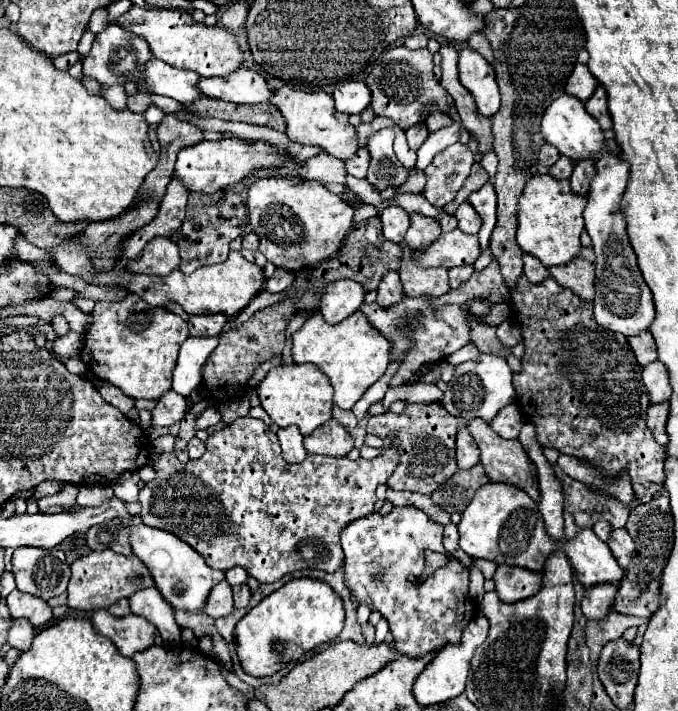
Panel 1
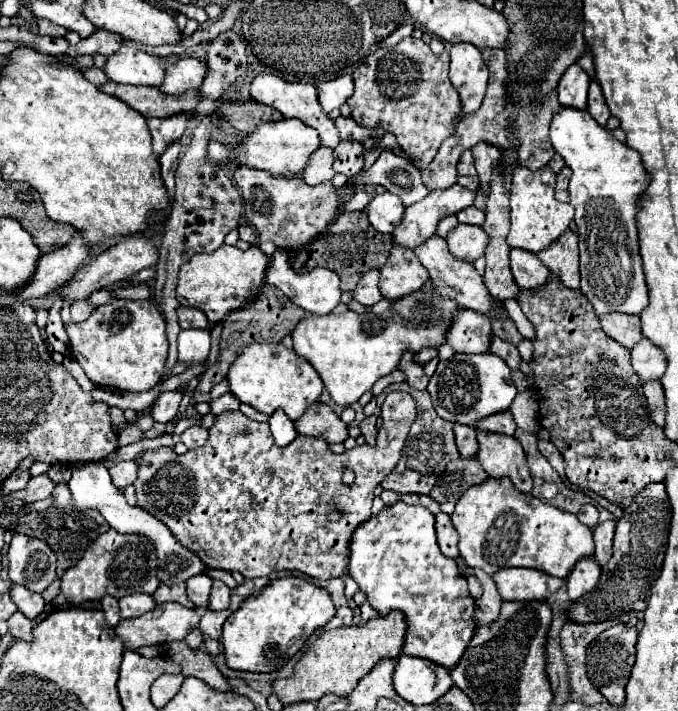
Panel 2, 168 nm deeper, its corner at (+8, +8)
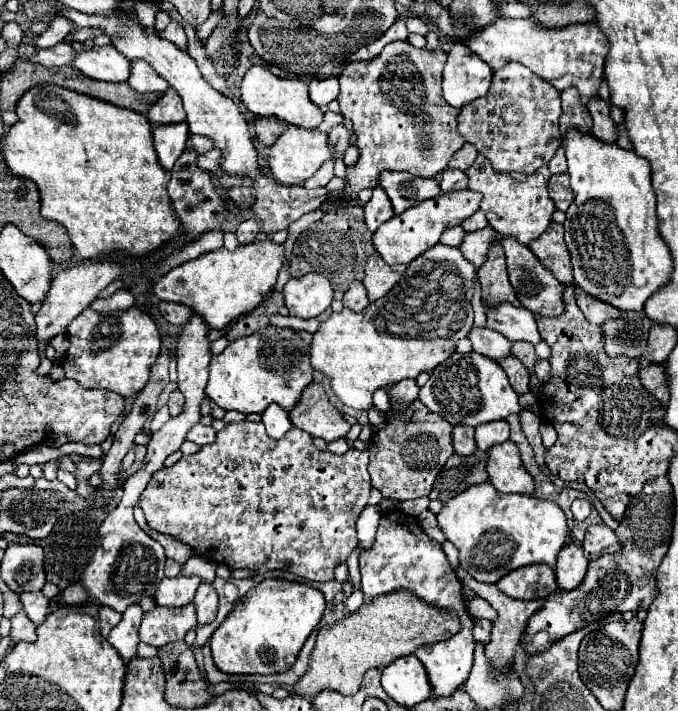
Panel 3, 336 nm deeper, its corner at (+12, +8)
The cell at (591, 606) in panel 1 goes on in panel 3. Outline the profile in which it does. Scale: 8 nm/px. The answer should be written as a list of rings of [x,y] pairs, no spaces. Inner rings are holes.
[[[568,542],[556,558],[554,574],[558,588],[560,590],[576,588],[584,580],[586,570],[588,570],[588,560],[582,552],[582,546],[578,542]]]

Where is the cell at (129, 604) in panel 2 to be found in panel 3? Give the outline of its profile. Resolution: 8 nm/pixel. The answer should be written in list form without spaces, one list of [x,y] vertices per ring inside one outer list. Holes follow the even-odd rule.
[[[128,606],[126,612],[122,614],[122,622],[112,628],[108,642],[110,646],[126,660],[126,664],[136,658],[136,648],[138,648],[138,628],[142,620],[142,610],[140,606]]]

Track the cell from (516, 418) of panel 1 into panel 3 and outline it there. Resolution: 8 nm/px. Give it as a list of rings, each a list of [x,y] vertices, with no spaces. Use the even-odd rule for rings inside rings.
[[[506,420],[488,422],[476,428],[476,444],[480,450],[490,450],[492,446],[506,442],[508,434],[510,434],[510,426]]]

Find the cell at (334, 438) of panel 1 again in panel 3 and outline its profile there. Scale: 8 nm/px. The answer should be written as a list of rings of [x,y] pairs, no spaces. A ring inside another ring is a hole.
[[[310,382],[302,390],[302,398],[290,410],[290,420],[296,428],[326,442],[344,438],[350,430],[344,414],[330,404],[320,382]]]

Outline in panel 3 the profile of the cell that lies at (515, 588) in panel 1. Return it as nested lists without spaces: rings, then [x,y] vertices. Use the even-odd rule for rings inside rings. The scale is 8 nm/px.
[[[536,564],[532,568],[520,568],[498,580],[500,592],[520,600],[534,600],[546,598],[552,594],[558,584],[554,580],[554,570],[548,564]]]

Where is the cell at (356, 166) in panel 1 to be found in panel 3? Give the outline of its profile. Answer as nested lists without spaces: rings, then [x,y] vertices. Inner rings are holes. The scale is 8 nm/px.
[[[344,124],[334,126],[334,128],[328,132],[328,136],[330,136],[330,140],[336,144],[336,148],[338,148],[336,152],[338,152],[338,154],[344,154],[346,148],[348,148],[348,138],[350,138],[346,126],[344,126]]]

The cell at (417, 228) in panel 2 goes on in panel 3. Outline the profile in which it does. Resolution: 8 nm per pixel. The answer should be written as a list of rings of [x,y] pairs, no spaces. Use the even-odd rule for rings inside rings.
[[[460,190],[460,192],[448,192],[448,194],[442,192],[438,198],[424,200],[424,204],[408,208],[408,212],[384,222],[374,232],[374,238],[372,238],[374,248],[386,264],[410,264],[416,256],[420,256],[420,252],[426,252],[428,248],[432,248],[432,244],[440,240],[444,230],[454,228],[462,224],[468,216],[472,216],[478,210],[480,200],[482,196],[472,190]]]

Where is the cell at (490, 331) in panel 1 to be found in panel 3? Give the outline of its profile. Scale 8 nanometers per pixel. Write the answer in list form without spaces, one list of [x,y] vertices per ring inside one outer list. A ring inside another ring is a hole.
[[[508,356],[508,360],[500,360],[500,366],[502,366],[502,370],[506,372],[506,376],[508,376],[508,380],[510,380],[514,392],[526,394],[526,392],[530,390],[530,388],[528,388],[530,374],[528,374],[528,370],[524,368],[524,364],[522,364],[518,358]]]

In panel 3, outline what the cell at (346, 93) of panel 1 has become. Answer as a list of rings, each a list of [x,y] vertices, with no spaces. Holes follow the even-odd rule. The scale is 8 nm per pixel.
[[[322,78],[322,80],[312,80],[308,84],[308,92],[310,92],[310,100],[316,106],[326,106],[332,100],[336,100],[338,96],[338,78]]]

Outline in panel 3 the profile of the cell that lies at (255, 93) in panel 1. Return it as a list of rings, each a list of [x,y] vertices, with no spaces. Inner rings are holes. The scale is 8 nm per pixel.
[[[144,60],[130,62],[128,84],[136,92],[166,92],[168,90],[168,82],[154,68],[150,68]]]

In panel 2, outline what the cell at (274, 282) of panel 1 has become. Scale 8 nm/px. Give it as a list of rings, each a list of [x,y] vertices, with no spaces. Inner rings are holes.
[[[276,250],[270,258],[270,266],[266,270],[266,282],[268,284],[274,284],[276,288],[280,288],[288,298],[294,300],[294,304],[298,304],[300,308],[304,308],[306,312],[312,312],[312,314],[330,314],[338,304],[340,304],[340,296],[342,296],[342,290],[340,290],[340,276],[328,268],[316,268],[312,272],[306,272],[306,274],[296,274],[292,270],[288,262],[288,254],[284,250]]]

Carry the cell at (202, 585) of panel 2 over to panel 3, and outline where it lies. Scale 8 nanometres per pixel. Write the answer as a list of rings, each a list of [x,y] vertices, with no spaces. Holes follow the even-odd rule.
[[[176,576],[164,578],[154,592],[156,606],[184,606],[194,600],[196,588],[202,580],[198,576]]]

